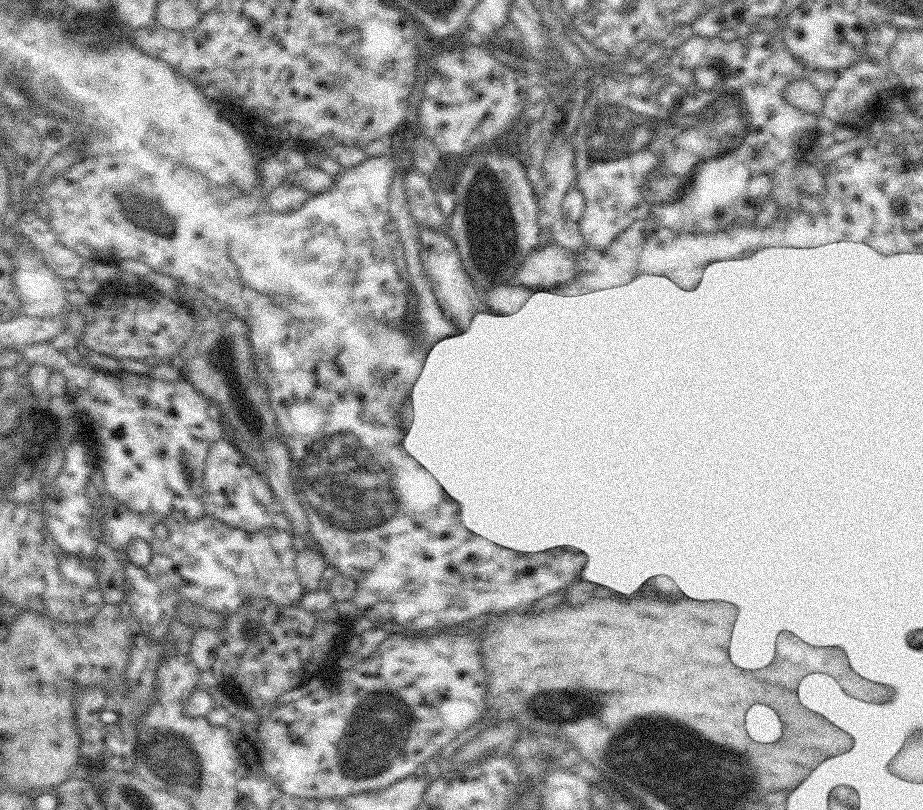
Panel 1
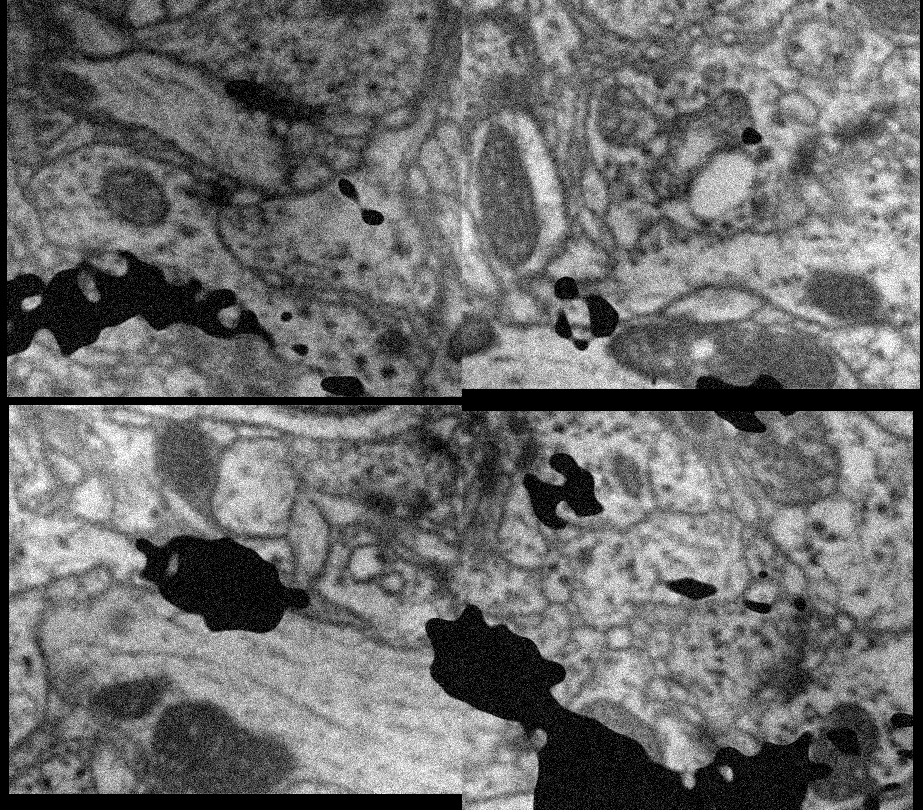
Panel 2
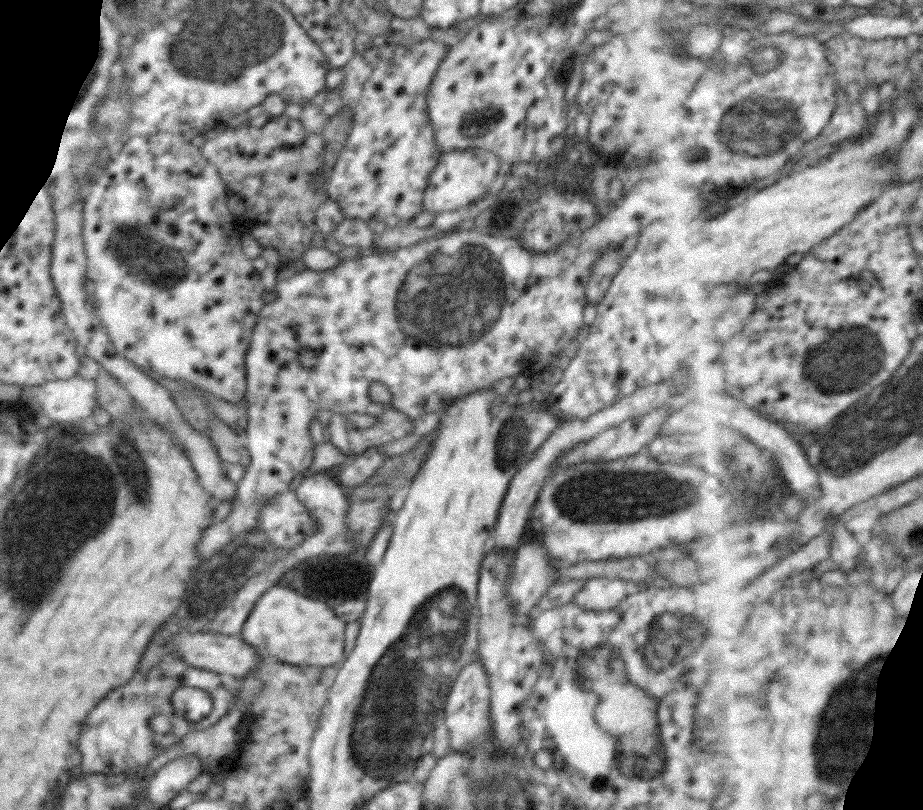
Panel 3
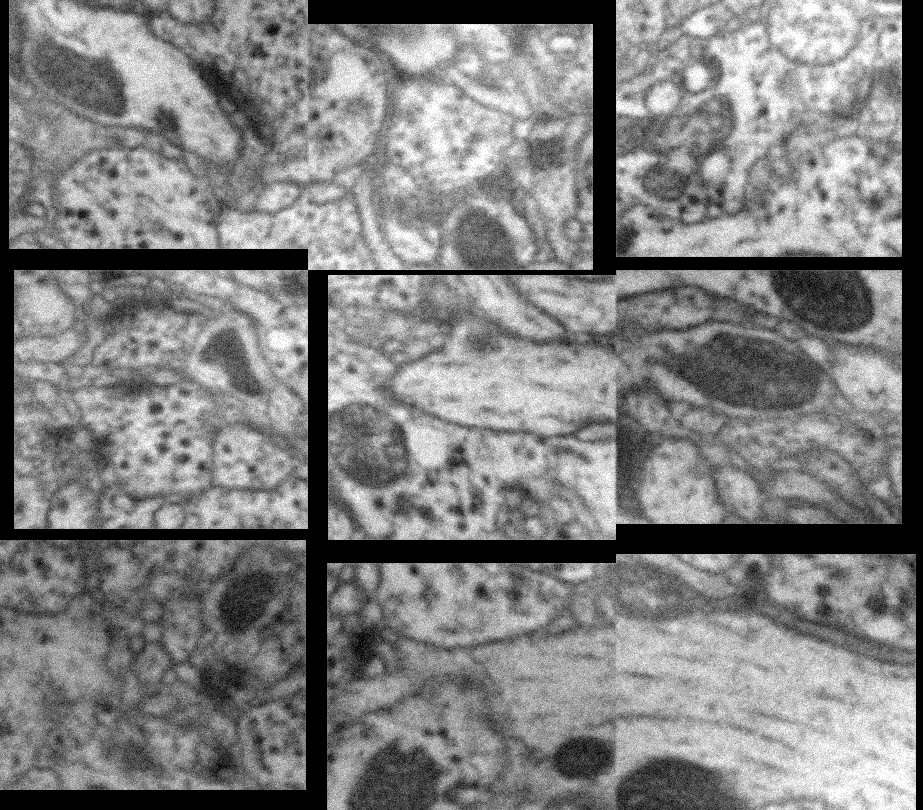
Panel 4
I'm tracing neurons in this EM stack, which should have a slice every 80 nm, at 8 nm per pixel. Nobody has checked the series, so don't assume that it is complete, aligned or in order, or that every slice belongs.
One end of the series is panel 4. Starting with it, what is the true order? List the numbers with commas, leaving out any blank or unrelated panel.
4, 1, 2, 3

